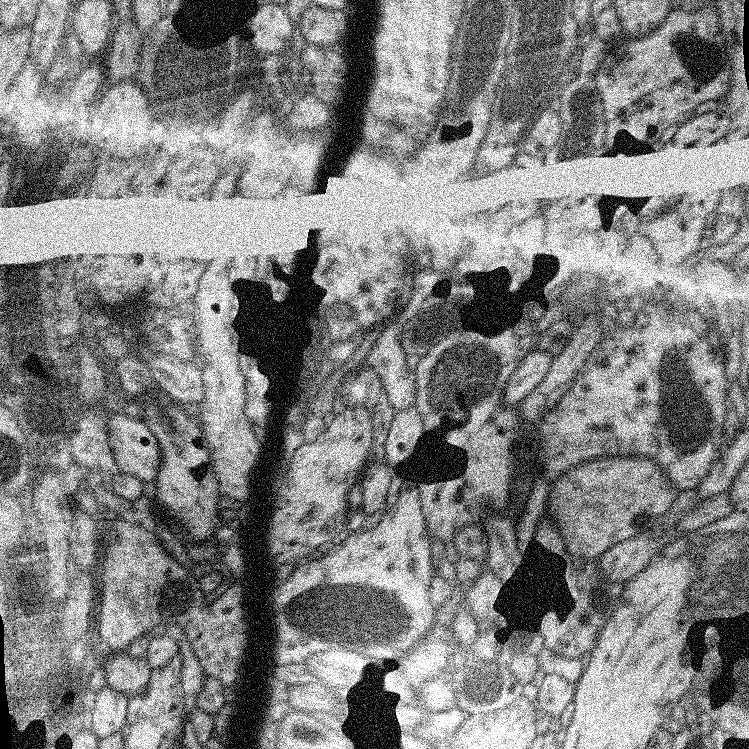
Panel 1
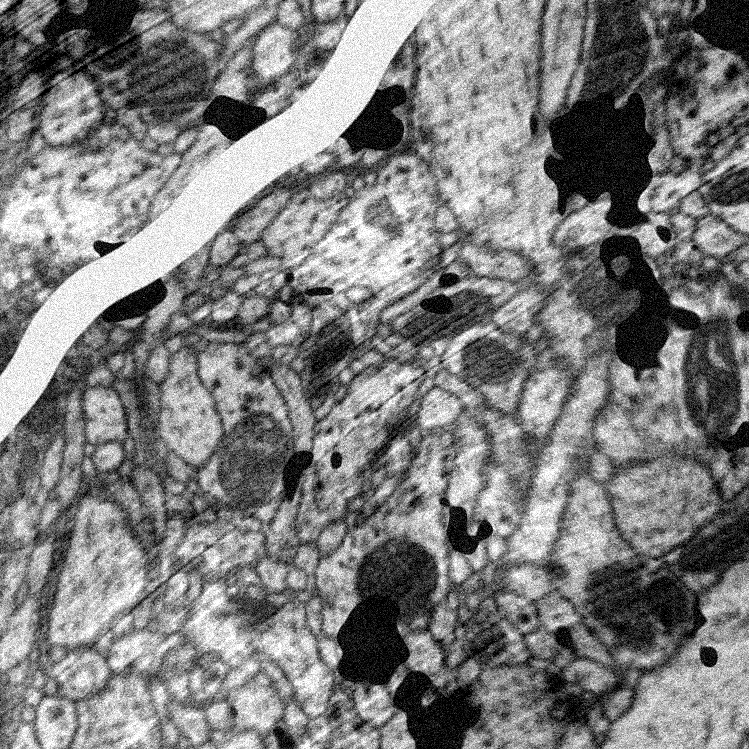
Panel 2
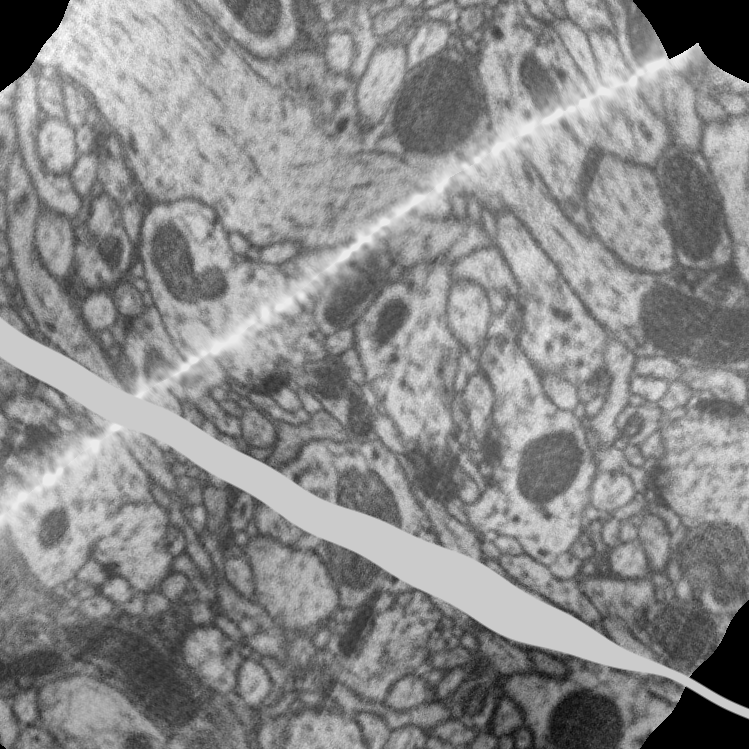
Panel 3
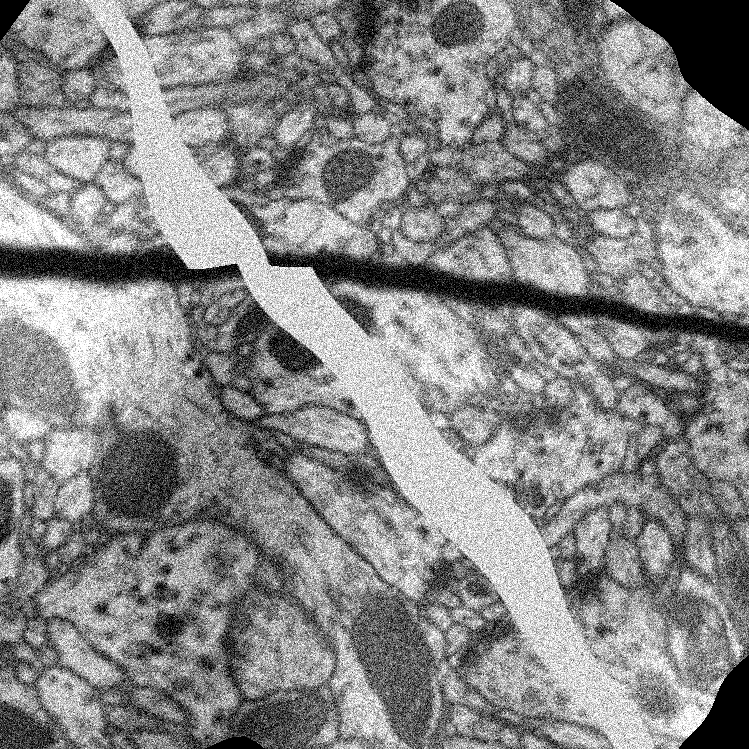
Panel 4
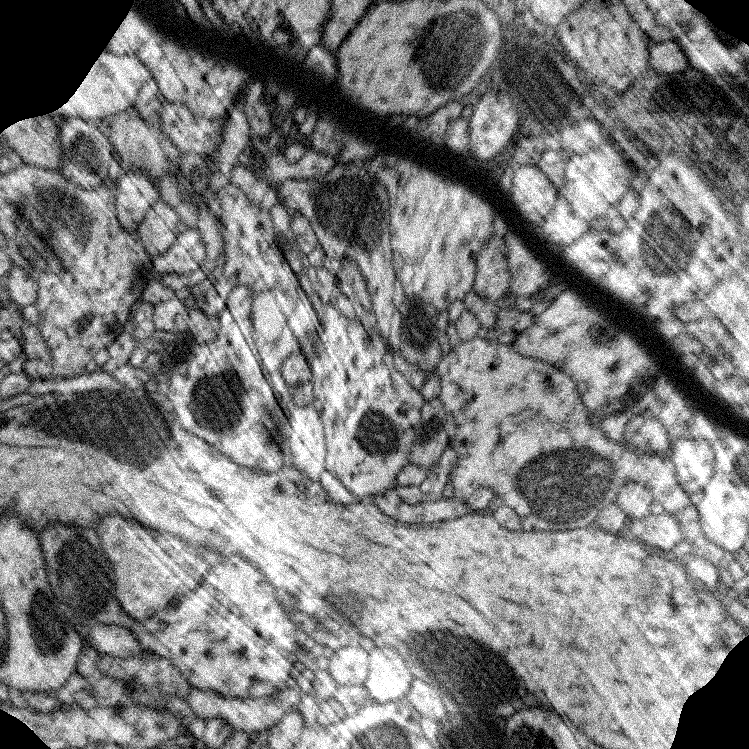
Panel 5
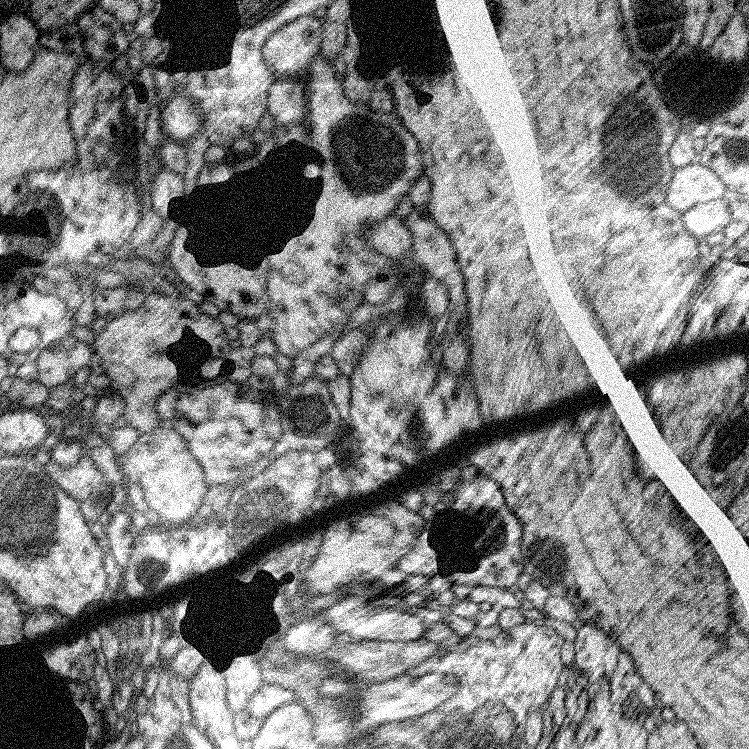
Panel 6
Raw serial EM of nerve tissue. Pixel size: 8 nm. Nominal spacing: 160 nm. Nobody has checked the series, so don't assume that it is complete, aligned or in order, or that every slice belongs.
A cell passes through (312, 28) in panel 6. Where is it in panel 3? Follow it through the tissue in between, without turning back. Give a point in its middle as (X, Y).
(56, 235)

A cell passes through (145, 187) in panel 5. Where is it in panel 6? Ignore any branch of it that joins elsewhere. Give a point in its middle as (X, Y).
(403, 698)

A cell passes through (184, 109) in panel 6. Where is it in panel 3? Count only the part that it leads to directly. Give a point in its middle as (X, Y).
(99, 310)

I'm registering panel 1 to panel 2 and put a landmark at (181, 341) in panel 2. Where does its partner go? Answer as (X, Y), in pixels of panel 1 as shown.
(218, 374)

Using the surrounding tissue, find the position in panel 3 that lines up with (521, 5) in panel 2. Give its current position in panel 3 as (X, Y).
(149, 15)

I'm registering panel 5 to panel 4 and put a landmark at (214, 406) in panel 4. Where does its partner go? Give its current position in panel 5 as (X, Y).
(356, 522)

